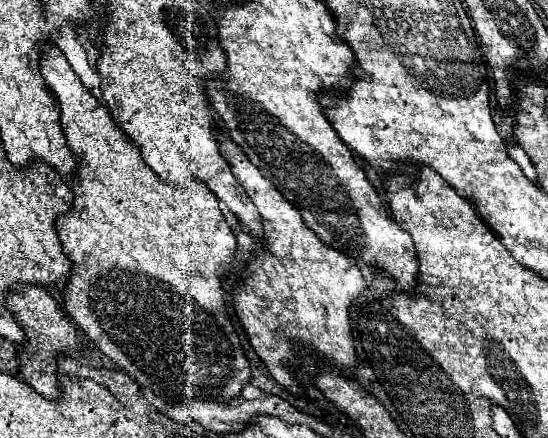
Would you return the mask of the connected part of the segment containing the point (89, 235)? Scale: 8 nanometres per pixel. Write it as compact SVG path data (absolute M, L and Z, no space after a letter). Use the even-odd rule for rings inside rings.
M53 42L45 44L45 48L41 48L41 66L39 68L41 68L41 76L43 76L45 84L57 96L57 102L59 102L59 108L61 108L61 128L63 128L69 150L77 158L77 170L71 174L71 190L75 194L73 208L67 214L57 216L57 220L55 220L55 228L57 228L57 234L61 238L63 252L71 260L71 274L69 274L69 280L63 288L65 312L69 312L69 316L75 320L75 324L89 336L89 340L93 340L97 344L97 348L103 354L107 354L117 366L121 366L127 374L131 374L137 380L139 386L149 388L155 396L159 396L165 402L171 402L171 404L173 402L187 402L191 398L231 400L235 396L241 396L243 386L251 380L251 368L249 368L249 362L243 354L243 348L239 344L235 328L233 328L233 324L231 324L231 320L225 312L227 302L225 302L225 290L223 290L223 278L231 268L231 262L235 258L233 254L235 254L235 248L237 248L235 236L233 236L229 224L225 222L223 214L233 214L233 212L222 200L215 198L215 194L205 186L206 184L195 180L195 178L187 178L183 184L171 184L171 182L163 182L157 176L157 172L149 172L149 160L145 160L145 158L141 160L141 152L137 152L137 140L133 140L133 136L129 136L129 132L125 132L125 128L119 128L115 124L107 106L103 106L83 86L83 82L73 72L73 68L69 66L63 52Z

